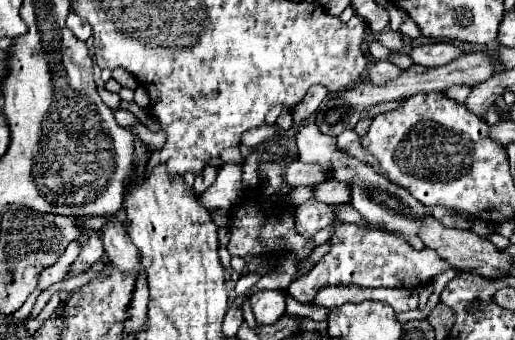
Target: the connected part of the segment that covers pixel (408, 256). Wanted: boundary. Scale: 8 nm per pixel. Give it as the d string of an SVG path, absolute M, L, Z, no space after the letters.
M335 222L335 232L331 236L331 250L305 274L297 276L289 284L289 294L305 304L315 306L313 298L319 290L329 286L369 286L369 288L407 288L413 290L417 286L429 284L439 272L453 268L447 260L439 258L435 250L417 252L411 244L401 242L401 238L393 238L381 230L367 230L365 226Z

